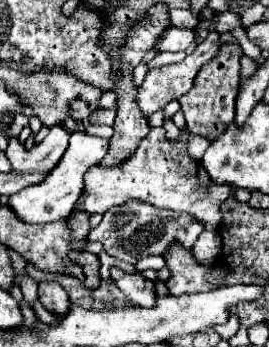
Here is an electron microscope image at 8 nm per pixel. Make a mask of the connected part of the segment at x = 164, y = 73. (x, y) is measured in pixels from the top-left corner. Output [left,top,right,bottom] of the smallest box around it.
[136,23,220,117]

